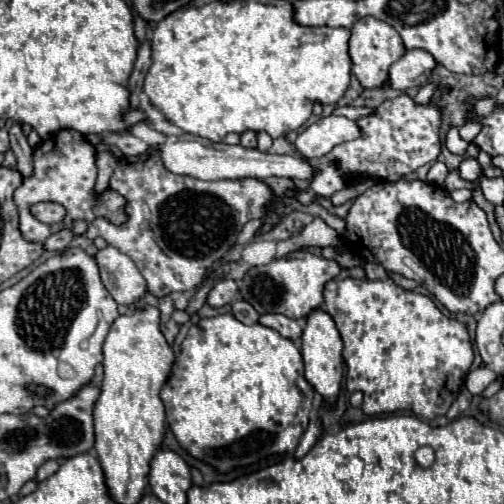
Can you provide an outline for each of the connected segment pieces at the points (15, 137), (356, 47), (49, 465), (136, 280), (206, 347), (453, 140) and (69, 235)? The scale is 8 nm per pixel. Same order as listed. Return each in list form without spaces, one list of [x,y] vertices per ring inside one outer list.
[[[18,123],[10,125],[8,135],[10,135],[10,147],[12,147],[12,151],[14,151],[14,155],[16,155],[16,161],[18,161],[18,171],[20,171],[22,175],[30,173],[32,147],[28,145],[28,141],[26,141],[26,137],[24,137],[20,125],[18,125]]]
[[[364,17],[362,21],[356,21],[352,27],[352,37],[350,37],[350,57],[352,57],[352,73],[360,81],[364,89],[376,89],[384,87],[388,83],[388,69],[394,61],[398,61],[404,55],[404,43],[402,37],[394,27],[390,27],[384,21],[378,21],[374,17]]]
[[[46,461],[40,469],[38,469],[38,475],[36,475],[36,481],[40,483],[40,481],[44,481],[46,477],[50,477],[50,475],[54,475],[56,471],[58,471],[58,467],[60,467],[60,463],[58,461]]]
[[[108,245],[106,249],[98,251],[96,263],[100,267],[102,283],[116,303],[130,305],[144,297],[146,279],[142,277],[142,273],[128,255]]]
[[[224,313],[200,319],[188,329],[174,359],[172,373],[160,391],[160,399],[166,405],[166,421],[180,447],[218,473],[230,473],[236,467],[258,465],[258,461],[272,455],[292,455],[308,427],[314,389],[304,379],[302,355],[290,339],[282,339],[278,331],[260,323],[244,325],[234,315]]]
[[[450,127],[450,129],[448,129],[448,133],[446,133],[446,147],[448,147],[448,151],[450,151],[450,153],[464,157],[464,155],[466,155],[466,149],[468,149],[468,143],[460,139],[460,135],[458,135],[458,129],[456,129],[456,127]]]
[[[62,229],[60,233],[56,233],[56,235],[50,235],[46,241],[44,241],[44,249],[46,251],[62,251],[62,249],[66,249],[68,247],[68,243],[74,239],[74,233],[72,231],[68,231],[68,229]]]

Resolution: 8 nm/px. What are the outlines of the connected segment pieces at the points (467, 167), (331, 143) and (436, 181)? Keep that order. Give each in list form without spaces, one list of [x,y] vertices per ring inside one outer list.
[[[466,157],[466,159],[462,161],[462,165],[460,165],[460,177],[462,177],[464,181],[472,181],[472,179],[478,179],[480,175],[482,175],[482,171],[480,171],[478,161]]]
[[[330,115],[306,127],[296,139],[296,149],[298,155],[302,155],[308,161],[314,161],[330,153],[336,145],[358,139],[360,135],[362,129],[356,121],[340,115]]]
[[[434,163],[430,167],[430,171],[428,171],[426,181],[432,183],[432,185],[442,185],[442,181],[446,179],[446,175],[448,175],[448,167],[444,163]]]

